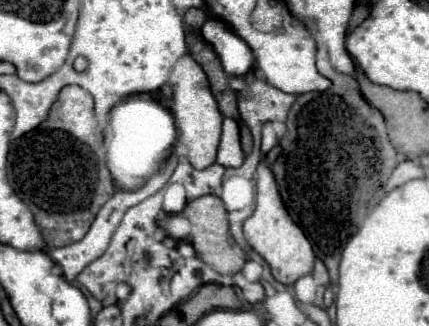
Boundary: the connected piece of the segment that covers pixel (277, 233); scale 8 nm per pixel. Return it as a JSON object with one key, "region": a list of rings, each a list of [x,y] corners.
{"region":[[[276,146],[266,160],[260,162],[258,172],[256,172],[256,186],[258,186],[258,202],[256,202],[256,210],[254,214],[244,222],[244,238],[248,240],[248,244],[268,262],[272,276],[284,284],[284,286],[292,286],[300,276],[306,276],[312,272],[314,268],[314,252],[312,246],[308,242],[308,238],[304,236],[304,232],[292,222],[292,218],[288,216],[288,212],[284,210],[284,204],[280,200],[278,188],[276,188],[276,180],[274,174],[270,170],[270,164],[278,158],[280,154],[280,146]]]}

